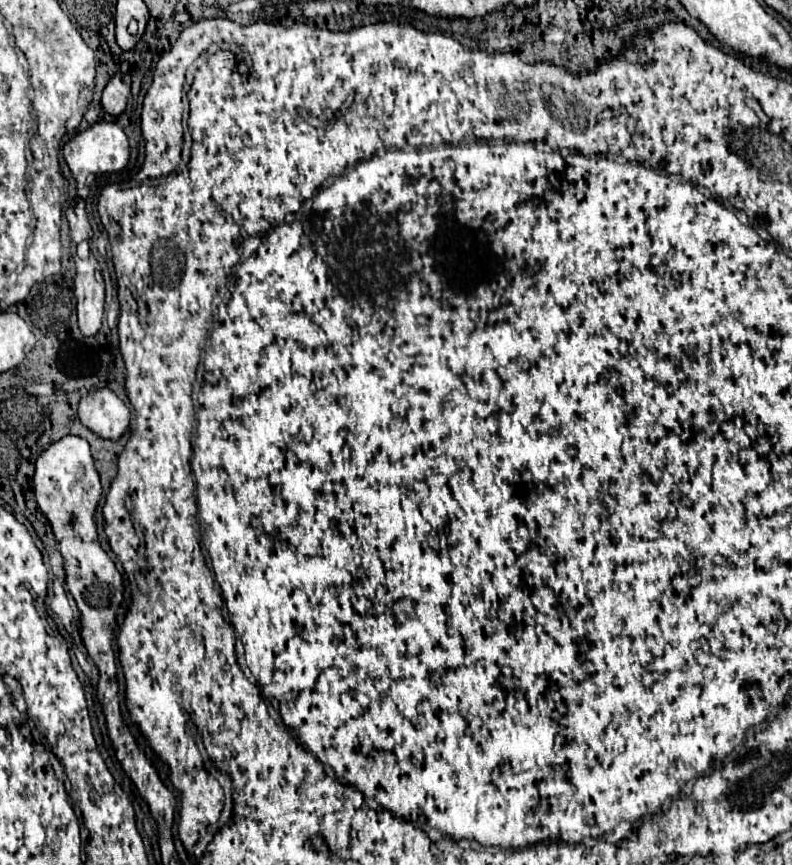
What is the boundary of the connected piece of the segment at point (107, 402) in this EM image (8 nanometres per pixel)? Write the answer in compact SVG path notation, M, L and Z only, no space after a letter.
M100 388L80 400L78 418L100 438L118 440L130 424L130 410L110 388Z

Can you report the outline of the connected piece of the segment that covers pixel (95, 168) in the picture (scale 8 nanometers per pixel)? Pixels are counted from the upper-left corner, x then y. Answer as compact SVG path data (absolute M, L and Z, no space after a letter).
M100 120L100 122L92 124L90 128L86 128L84 132L78 132L74 138L70 138L62 148L62 156L64 156L72 176L76 178L80 192L86 192L86 178L90 174L100 176L100 174L106 174L106 172L122 170L128 164L130 148L128 148L128 138L118 124Z

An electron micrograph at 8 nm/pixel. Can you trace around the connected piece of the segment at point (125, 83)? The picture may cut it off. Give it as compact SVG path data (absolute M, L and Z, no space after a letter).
M114 74L102 92L102 108L110 116L120 116L130 98L130 76Z

